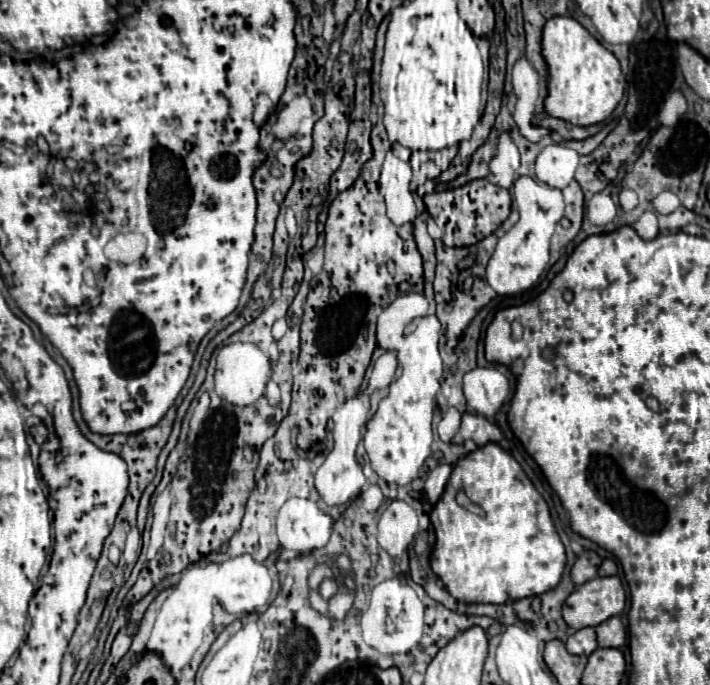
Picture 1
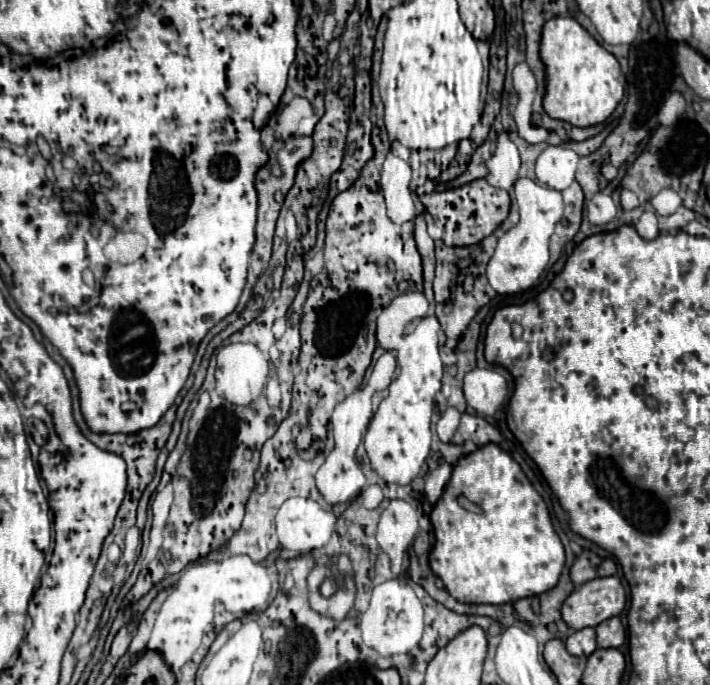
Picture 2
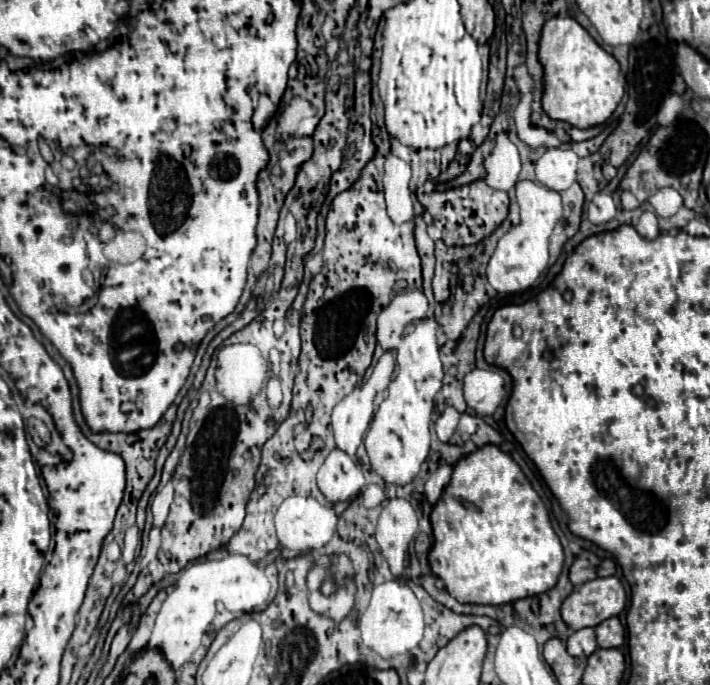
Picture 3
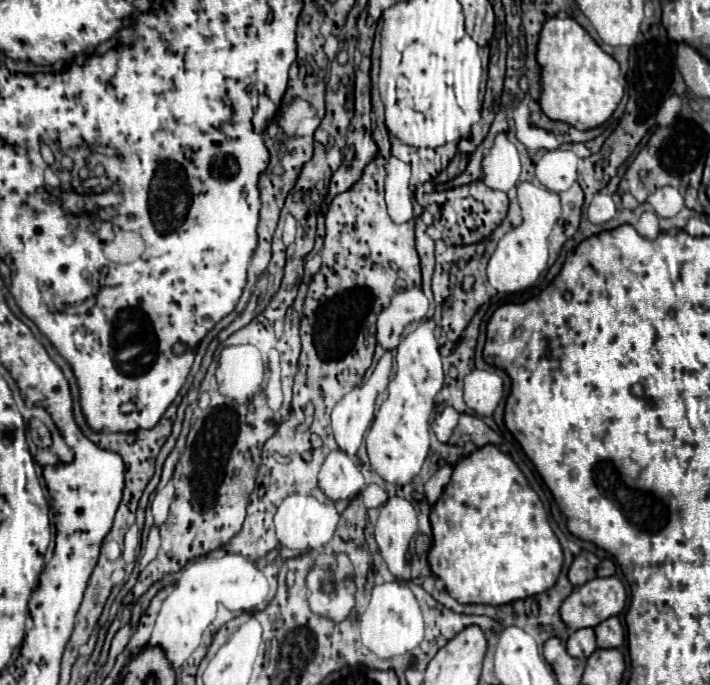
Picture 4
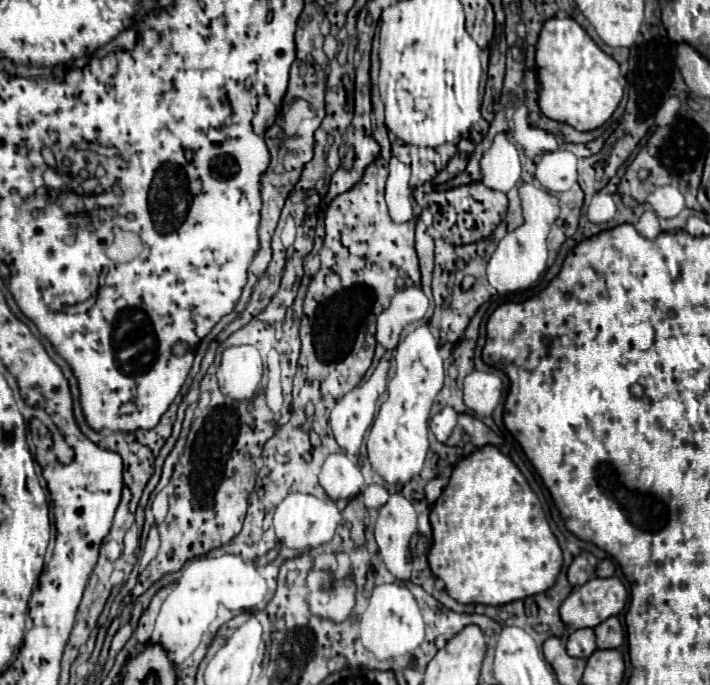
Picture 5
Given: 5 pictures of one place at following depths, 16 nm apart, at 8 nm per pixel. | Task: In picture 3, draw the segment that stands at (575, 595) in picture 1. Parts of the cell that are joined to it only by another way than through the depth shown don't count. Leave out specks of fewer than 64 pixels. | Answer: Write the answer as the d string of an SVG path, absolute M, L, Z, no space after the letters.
M616 576L594 578L574 592L562 604L562 620L572 630L598 626L600 622L618 616L626 606L626 592Z

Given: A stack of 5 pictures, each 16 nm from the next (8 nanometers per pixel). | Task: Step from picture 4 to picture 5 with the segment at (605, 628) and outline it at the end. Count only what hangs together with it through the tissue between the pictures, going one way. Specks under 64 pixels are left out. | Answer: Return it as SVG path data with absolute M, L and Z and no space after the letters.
M616 616L604 620L594 628L596 638L598 638L598 648L618 648L624 642L624 630L622 624Z

